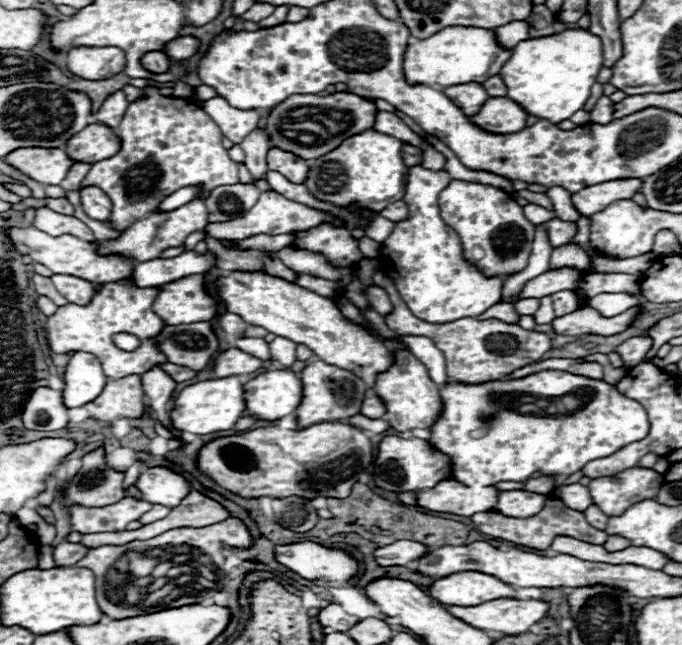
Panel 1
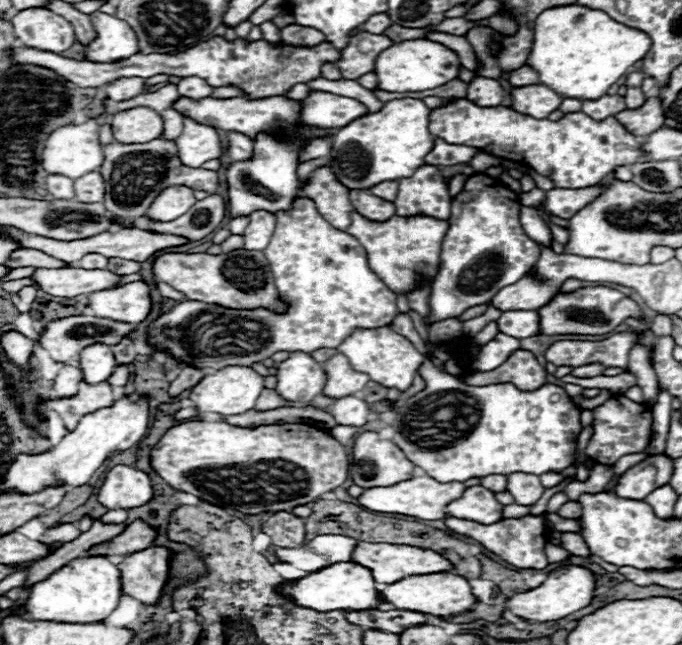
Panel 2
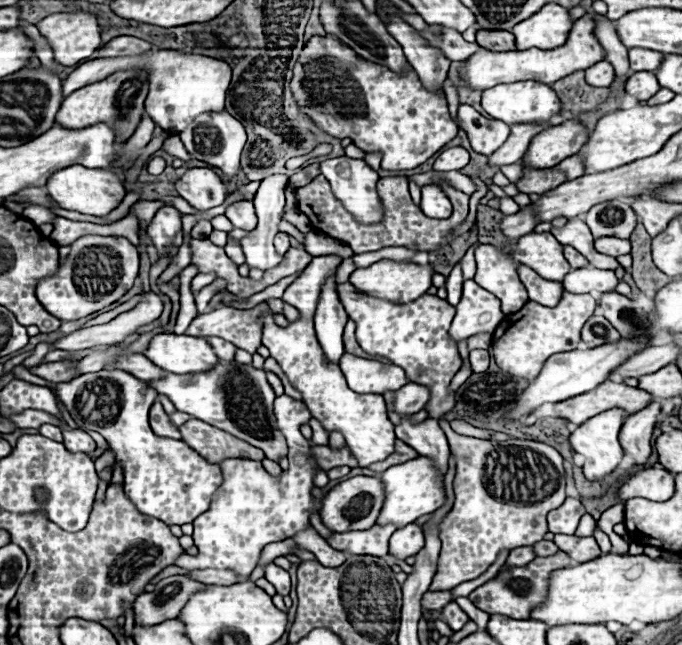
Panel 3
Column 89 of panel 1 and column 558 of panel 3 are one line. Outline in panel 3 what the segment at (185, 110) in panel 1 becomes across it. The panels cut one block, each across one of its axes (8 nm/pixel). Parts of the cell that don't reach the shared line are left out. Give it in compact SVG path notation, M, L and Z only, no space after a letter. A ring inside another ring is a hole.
M522 168L524 178L516 182L518 190L524 194L546 194L554 188L558 188L566 178L562 172L556 170L532 170L532 168Z

